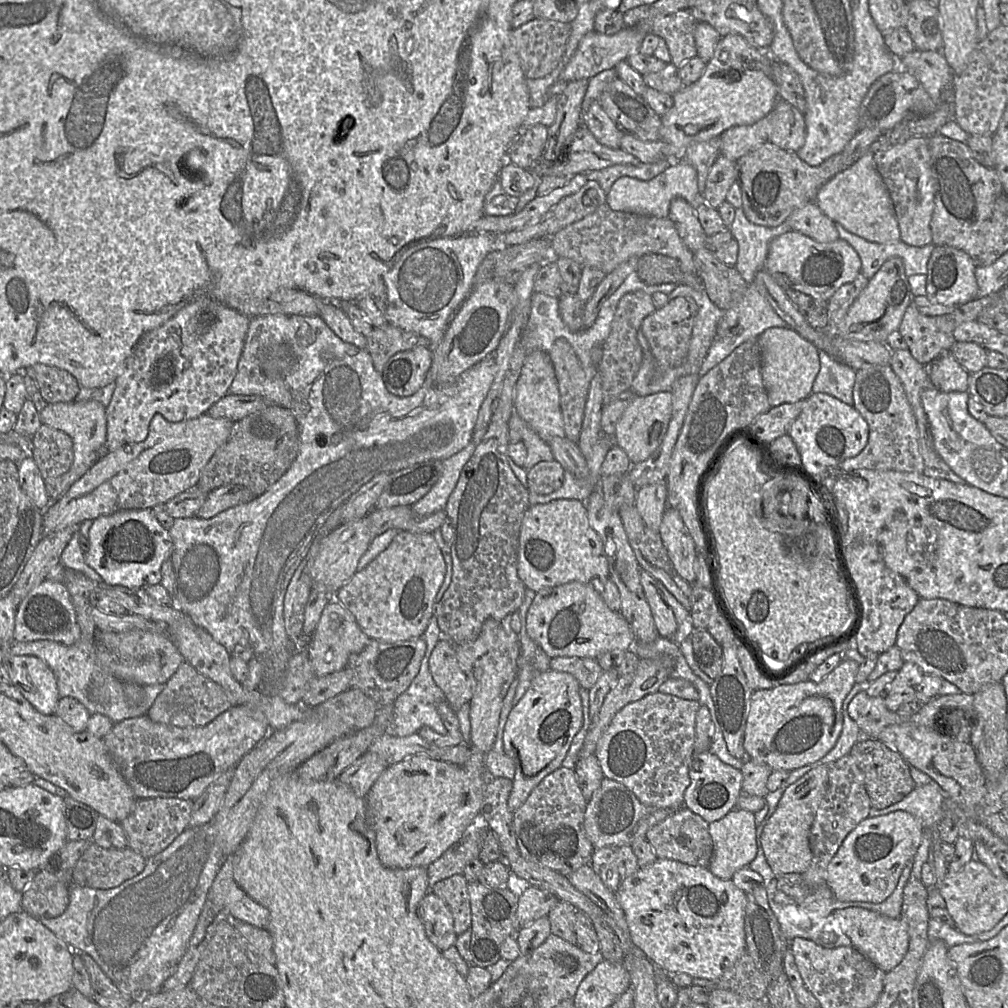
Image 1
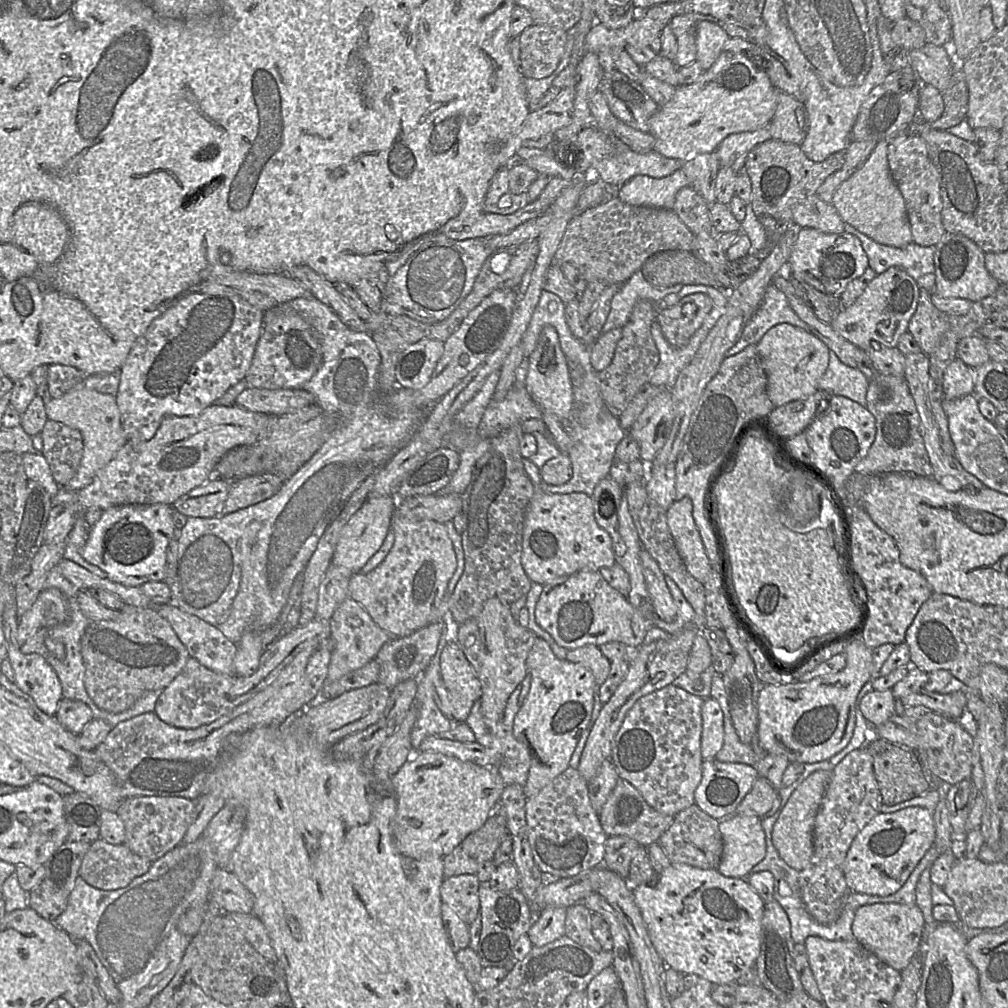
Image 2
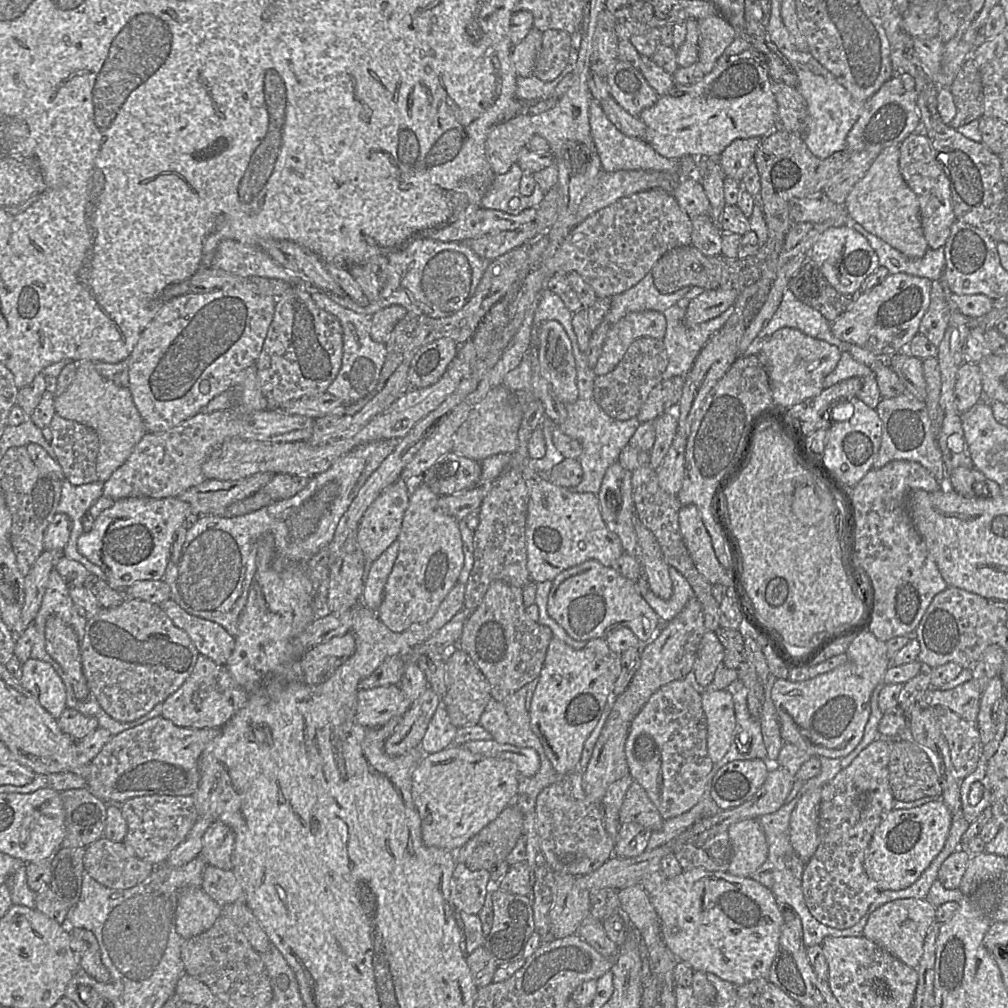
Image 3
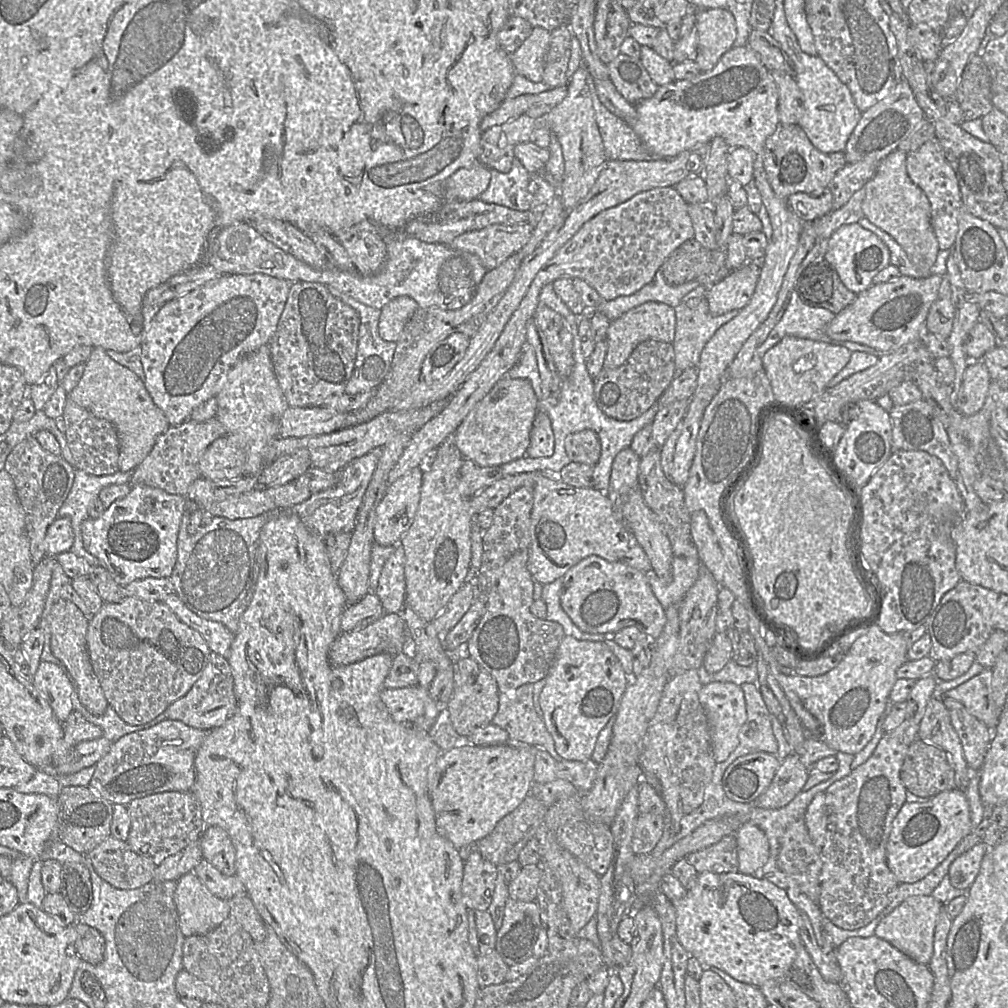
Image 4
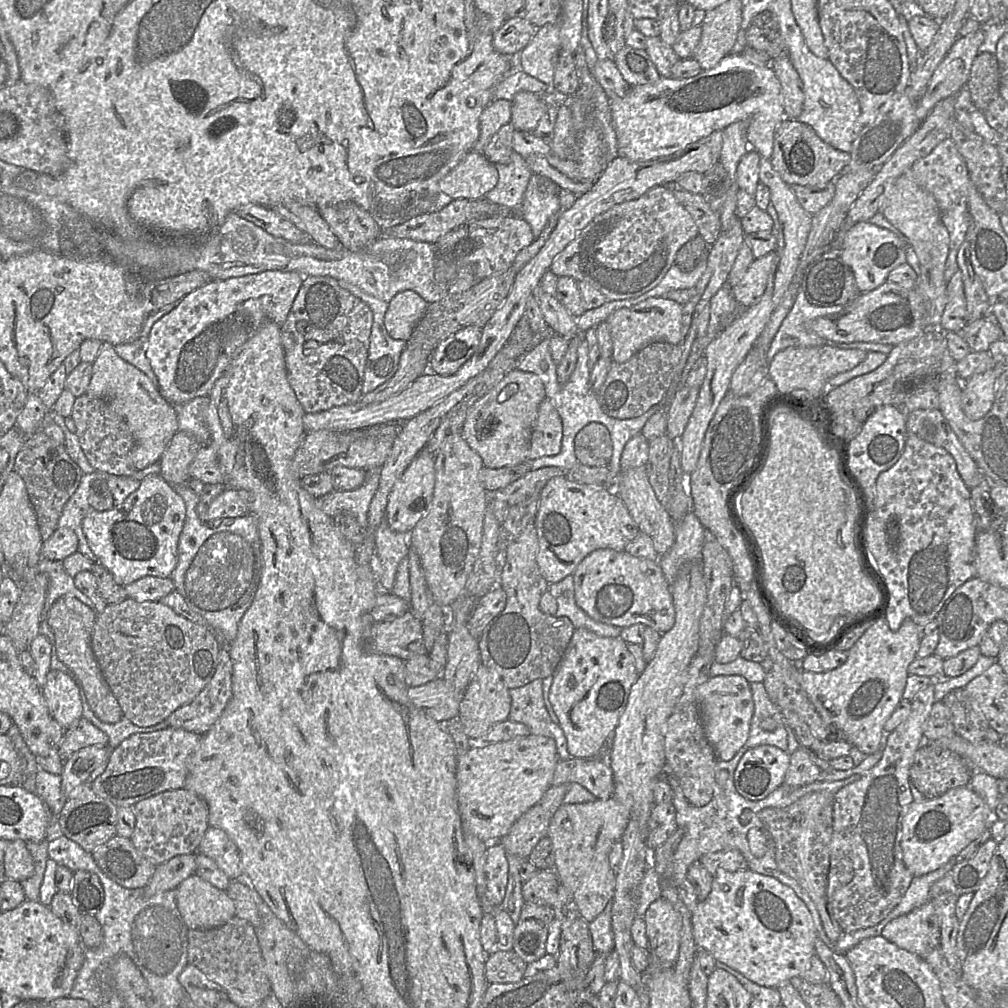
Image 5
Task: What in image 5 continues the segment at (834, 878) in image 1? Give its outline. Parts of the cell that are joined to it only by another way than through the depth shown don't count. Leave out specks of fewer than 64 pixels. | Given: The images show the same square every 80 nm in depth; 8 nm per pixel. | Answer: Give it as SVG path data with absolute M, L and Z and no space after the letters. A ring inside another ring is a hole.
M969 785L951 789L937 798L913 801L902 825L904 864L915 877L928 874L958 855L985 830L990 830L996 820L994 810Z

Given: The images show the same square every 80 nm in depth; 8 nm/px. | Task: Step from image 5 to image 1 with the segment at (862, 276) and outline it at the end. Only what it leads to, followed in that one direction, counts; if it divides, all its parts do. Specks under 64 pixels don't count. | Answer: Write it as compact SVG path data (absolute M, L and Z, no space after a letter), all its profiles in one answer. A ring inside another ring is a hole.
M790 230L769 243L763 270L785 290L792 287L816 299L828 300L843 284L852 282L861 271L855 249L840 238L821 243L798 231Z

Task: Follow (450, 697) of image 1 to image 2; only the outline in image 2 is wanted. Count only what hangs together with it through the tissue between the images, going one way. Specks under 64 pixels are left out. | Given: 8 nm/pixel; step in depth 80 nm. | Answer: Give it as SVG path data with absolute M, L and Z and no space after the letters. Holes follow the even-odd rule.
M447 644L439 661L441 680L453 707L452 719L464 723L481 696L481 683L461 648Z

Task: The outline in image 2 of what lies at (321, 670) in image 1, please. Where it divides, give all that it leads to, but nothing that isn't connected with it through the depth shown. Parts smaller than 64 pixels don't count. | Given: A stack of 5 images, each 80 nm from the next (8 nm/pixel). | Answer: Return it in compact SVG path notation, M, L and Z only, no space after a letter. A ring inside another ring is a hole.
M350 598L336 608L328 623L332 653L326 683L331 683L348 673L361 669L375 659L385 643L392 640L392 637L373 621L368 612Z

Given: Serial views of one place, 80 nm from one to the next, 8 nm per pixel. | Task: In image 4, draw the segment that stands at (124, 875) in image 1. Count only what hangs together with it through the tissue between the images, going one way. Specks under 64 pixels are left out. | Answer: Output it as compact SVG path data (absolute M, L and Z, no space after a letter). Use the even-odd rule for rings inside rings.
M111 835L86 856L100 878L117 889L135 889L154 880L157 866Z

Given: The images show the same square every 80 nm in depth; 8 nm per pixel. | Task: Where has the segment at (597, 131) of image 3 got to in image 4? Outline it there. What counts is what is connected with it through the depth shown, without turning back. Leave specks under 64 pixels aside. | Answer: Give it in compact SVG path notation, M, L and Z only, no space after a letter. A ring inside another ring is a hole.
M599 98L593 99L593 109L607 160L654 161L664 158L650 152L633 129L610 113Z

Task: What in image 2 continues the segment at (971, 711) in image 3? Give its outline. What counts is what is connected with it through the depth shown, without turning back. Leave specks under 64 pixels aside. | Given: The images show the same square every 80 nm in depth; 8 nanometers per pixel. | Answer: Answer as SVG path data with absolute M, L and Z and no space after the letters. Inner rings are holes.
M922 688L900 699L895 699L895 706L897 702L905 706L922 705L931 711L955 720L961 718L967 712L966 691L955 691L945 694L927 691Z

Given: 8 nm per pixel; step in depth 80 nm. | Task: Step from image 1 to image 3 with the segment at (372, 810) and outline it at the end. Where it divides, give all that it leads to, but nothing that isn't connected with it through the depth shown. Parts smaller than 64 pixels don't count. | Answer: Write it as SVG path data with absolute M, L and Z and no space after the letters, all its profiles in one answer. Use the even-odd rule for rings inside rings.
M451 745L450 747L439 752L425 754L414 770L412 776L412 796L421 819L421 833L423 843L429 847L440 848L448 851L456 851L474 835L476 835L482 828L493 821L505 808L508 806L516 806L515 799L519 789L519 780L520 773L514 763L511 761L473 753L464 748L462 745Z

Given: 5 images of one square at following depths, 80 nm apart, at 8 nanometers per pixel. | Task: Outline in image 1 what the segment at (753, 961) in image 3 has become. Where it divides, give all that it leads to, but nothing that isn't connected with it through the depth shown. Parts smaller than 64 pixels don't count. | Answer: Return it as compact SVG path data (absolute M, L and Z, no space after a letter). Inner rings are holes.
M658 858L651 865L640 867L633 875L624 878L616 894L633 944L667 974L685 973L692 978L716 981L746 952L744 918L747 893L732 880L717 878L707 867Z

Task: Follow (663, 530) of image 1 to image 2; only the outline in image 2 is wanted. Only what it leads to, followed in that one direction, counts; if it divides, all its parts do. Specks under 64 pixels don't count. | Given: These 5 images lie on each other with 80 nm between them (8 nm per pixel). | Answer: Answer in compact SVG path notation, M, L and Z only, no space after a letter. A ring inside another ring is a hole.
M689 498L674 501L667 509L667 524L688 572L704 584L712 572L712 565L695 524Z

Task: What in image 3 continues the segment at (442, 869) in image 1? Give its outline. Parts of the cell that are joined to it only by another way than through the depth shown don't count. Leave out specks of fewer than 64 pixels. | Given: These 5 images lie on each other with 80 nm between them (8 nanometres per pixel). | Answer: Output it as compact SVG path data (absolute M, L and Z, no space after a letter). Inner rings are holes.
M508 806L454 852L456 864L464 864L470 870L488 870L505 861L523 836L523 822L519 808Z

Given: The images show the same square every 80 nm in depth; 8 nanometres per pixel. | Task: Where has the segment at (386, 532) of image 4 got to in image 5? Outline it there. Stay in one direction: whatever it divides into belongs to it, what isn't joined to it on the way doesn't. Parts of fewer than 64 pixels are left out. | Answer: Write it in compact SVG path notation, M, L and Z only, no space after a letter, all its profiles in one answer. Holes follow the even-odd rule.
M424 449L411 461L396 481L385 509L384 521L397 532L410 533L427 513L435 487L435 453Z

